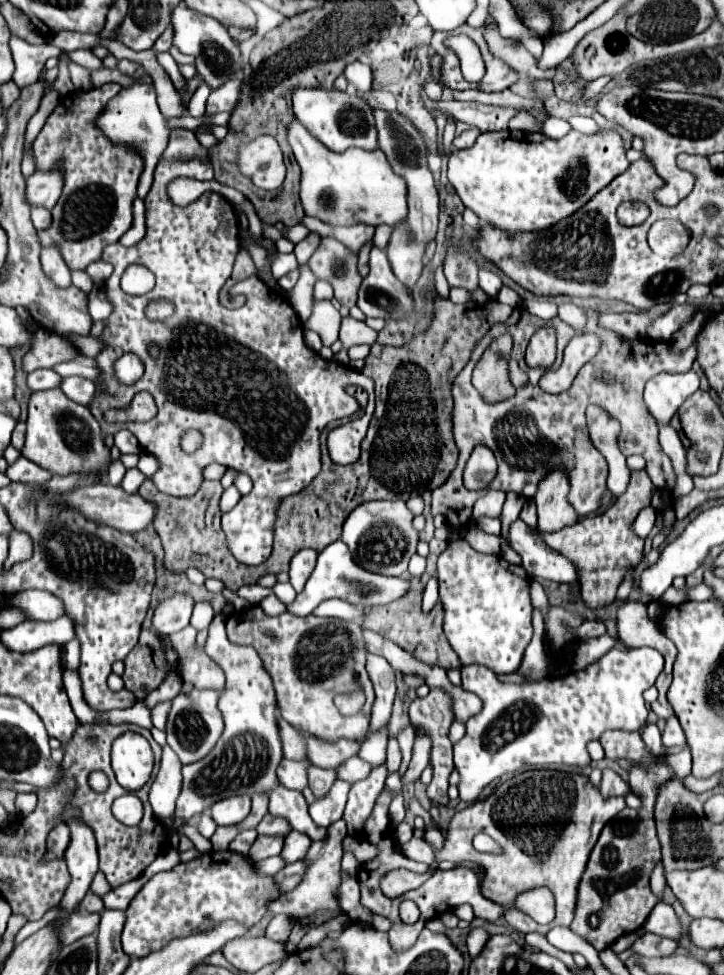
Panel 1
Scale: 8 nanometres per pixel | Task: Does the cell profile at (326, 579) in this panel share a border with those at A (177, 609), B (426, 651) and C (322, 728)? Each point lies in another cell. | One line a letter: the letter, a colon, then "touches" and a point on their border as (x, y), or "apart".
A: apart
B: touches (393, 600)
C: touches (298, 614)

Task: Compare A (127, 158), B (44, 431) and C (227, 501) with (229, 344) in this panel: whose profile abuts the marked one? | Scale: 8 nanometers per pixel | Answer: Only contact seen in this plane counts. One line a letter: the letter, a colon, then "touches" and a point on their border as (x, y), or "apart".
A: touches (105, 247)
B: touches (95, 419)
C: touches (233, 506)

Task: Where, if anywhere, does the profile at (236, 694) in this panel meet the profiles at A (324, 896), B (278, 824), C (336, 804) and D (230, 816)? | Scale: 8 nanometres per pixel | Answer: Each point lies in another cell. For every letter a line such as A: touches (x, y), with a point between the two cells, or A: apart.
A: touches (321, 838)
B: touches (282, 818)
C: touches (313, 820)
D: touches (228, 797)

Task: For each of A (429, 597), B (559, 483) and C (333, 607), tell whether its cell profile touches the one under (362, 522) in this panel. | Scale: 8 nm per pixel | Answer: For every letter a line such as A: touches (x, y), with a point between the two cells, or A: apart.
A: apart
B: apart
C: apart

